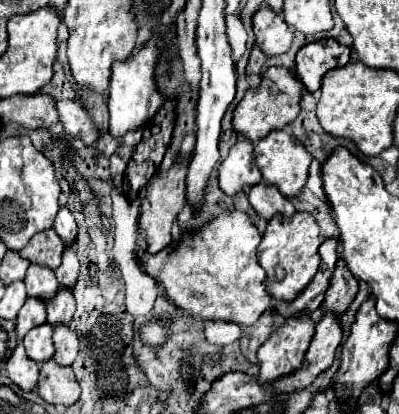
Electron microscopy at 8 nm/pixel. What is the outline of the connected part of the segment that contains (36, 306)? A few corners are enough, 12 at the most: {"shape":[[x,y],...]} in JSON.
{"shape":[[28,297],[16,317],[18,339],[46,321],[44,303]]}

